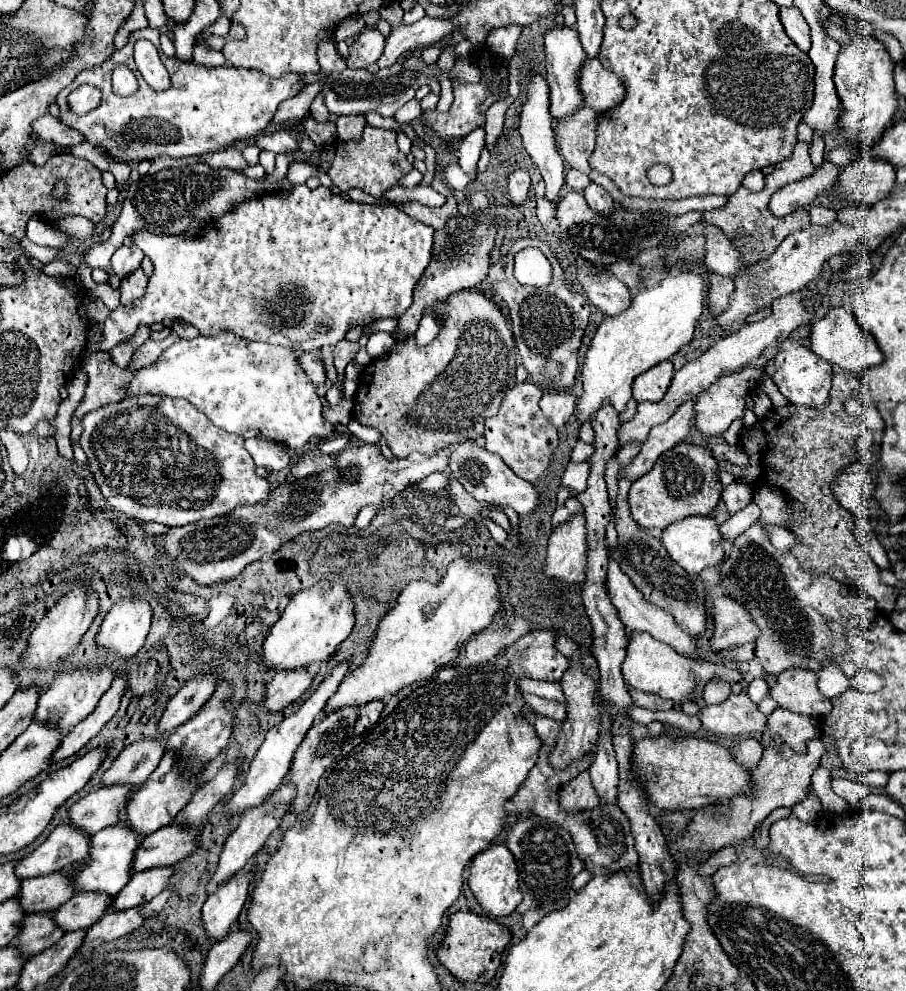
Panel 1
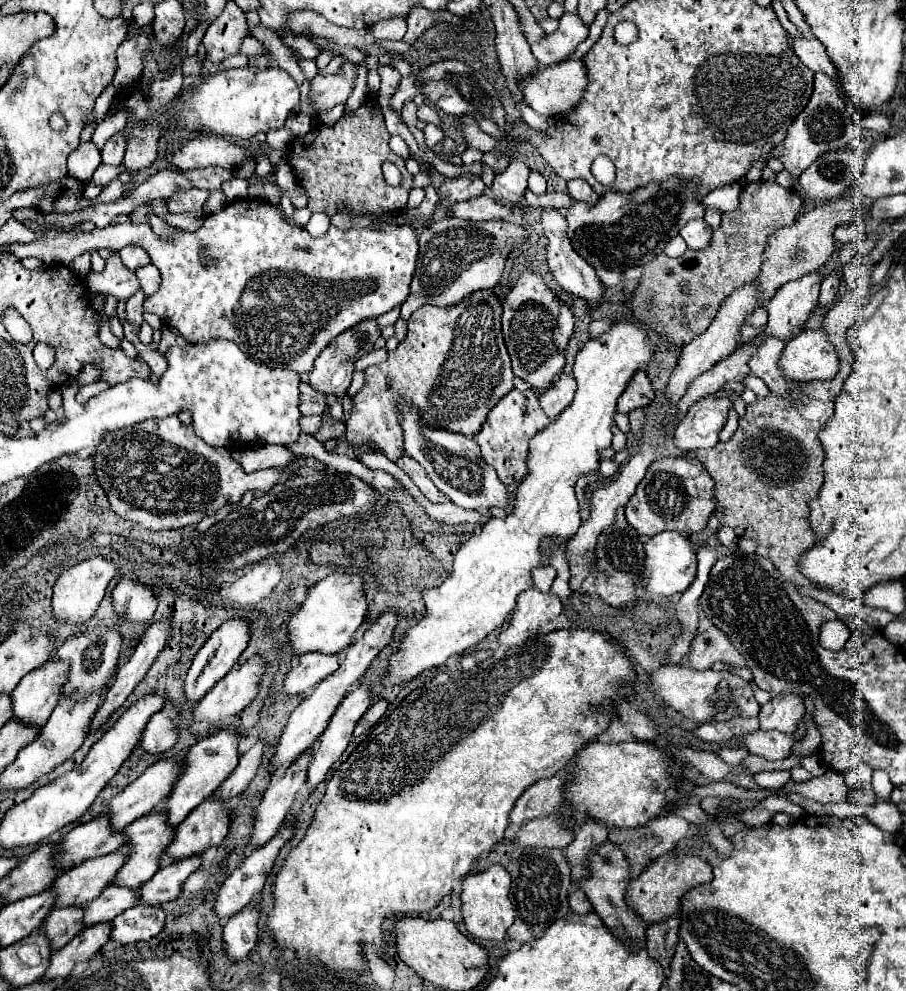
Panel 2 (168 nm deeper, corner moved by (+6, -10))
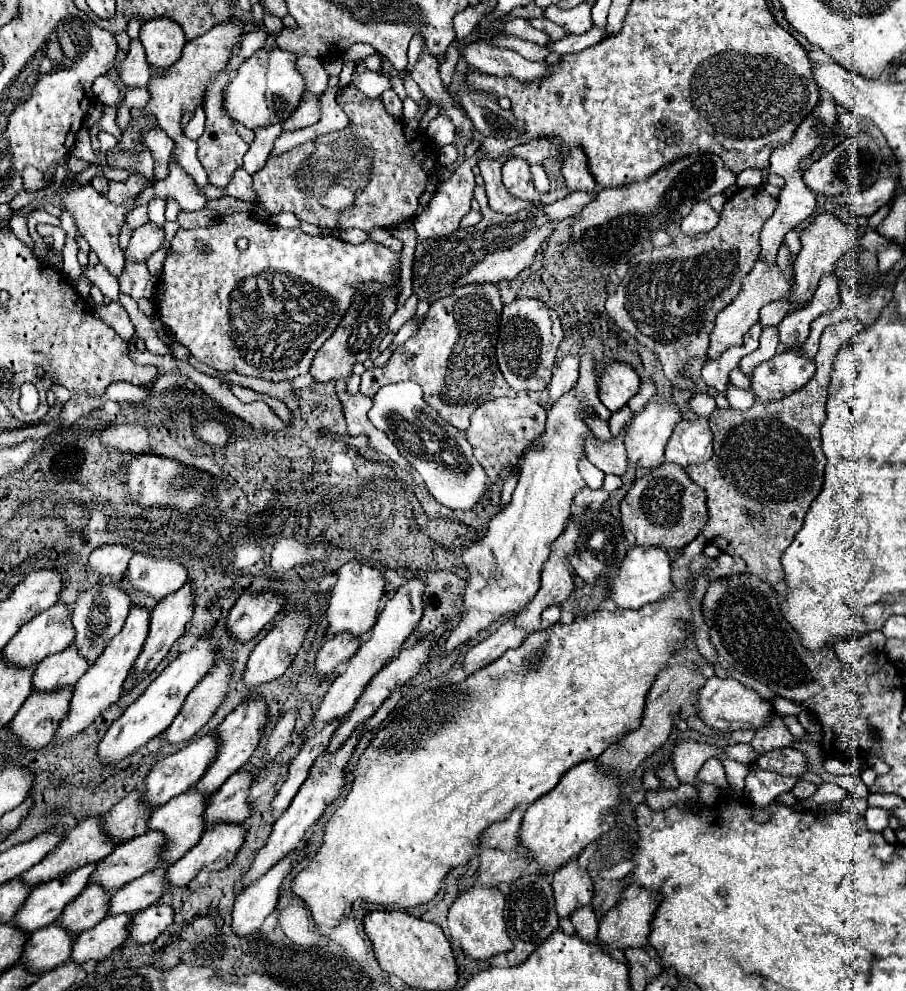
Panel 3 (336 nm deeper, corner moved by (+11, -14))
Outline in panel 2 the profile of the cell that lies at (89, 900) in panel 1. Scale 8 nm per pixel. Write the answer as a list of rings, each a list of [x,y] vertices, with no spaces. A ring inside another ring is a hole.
[[[106,886],[98,898],[94,898],[90,904],[84,906],[84,918],[82,918],[82,928],[110,922],[114,916],[122,914],[126,908],[136,906],[138,902],[138,892],[128,890],[122,886]]]

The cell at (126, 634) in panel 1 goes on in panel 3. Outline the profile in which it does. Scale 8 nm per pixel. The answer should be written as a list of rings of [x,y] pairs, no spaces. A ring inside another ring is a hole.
[[[137,552],[127,568],[133,588],[155,596],[157,600],[179,590],[187,580],[187,568],[173,558],[157,558],[149,552]]]

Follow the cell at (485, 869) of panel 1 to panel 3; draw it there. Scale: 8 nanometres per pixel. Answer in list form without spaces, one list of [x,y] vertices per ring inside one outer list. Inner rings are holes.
[[[473,886],[465,894],[459,894],[457,900],[451,904],[447,914],[447,924],[451,938],[461,944],[461,950],[477,960],[489,960],[497,954],[505,954],[513,950],[513,942],[507,936],[507,926],[503,920],[505,898],[499,888],[487,886]]]

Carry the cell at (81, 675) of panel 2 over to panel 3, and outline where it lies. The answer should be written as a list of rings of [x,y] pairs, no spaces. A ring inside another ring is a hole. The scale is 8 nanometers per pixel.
[[[107,580],[99,582],[93,588],[79,594],[75,608],[73,608],[73,626],[77,632],[73,644],[77,646],[81,656],[85,656],[89,660],[89,664],[93,664],[97,660],[97,656],[103,652],[103,646],[107,644],[107,640],[111,640],[115,634],[121,632],[125,618],[129,614],[129,606],[131,606],[129,592],[125,592],[123,588],[119,588],[117,584],[107,582]]]

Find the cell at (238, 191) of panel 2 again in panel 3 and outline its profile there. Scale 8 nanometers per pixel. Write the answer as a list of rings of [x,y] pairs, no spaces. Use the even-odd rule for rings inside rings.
[[[233,16],[229,22],[213,26],[203,36],[189,40],[187,46],[183,48],[181,60],[177,64],[173,64],[171,68],[167,68],[163,74],[155,74],[147,84],[149,100],[147,100],[145,110],[149,114],[153,114],[157,118],[157,122],[161,124],[161,128],[169,134],[169,138],[175,140],[173,158],[195,180],[197,186],[205,186],[205,184],[209,184],[209,180],[207,180],[203,166],[193,162],[193,160],[197,160],[197,142],[183,136],[181,118],[185,112],[195,112],[195,108],[199,108],[203,104],[205,92],[207,92],[209,84],[213,82],[213,76],[221,74],[227,68],[229,60],[233,58],[239,42],[241,42],[243,32],[245,32],[245,22],[239,16]]]

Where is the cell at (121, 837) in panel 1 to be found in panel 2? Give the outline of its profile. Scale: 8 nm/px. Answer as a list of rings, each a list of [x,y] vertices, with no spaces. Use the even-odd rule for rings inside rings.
[[[160,810],[146,814],[138,820],[134,820],[132,824],[128,824],[122,830],[122,836],[126,838],[124,844],[130,846],[130,854],[126,856],[126,864],[122,864],[122,868],[118,870],[118,876],[114,876],[112,884],[124,886],[124,888],[138,888],[140,884],[150,880],[156,874],[156,870],[160,868],[160,856],[162,856],[164,848],[170,844],[172,832],[174,832],[174,828],[168,828],[166,816]]]

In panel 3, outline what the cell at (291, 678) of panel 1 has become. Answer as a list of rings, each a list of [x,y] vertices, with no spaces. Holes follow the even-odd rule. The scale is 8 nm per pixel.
[[[335,636],[325,640],[325,644],[321,646],[319,654],[317,654],[317,662],[315,668],[321,676],[329,676],[333,674],[343,662],[347,662],[359,648],[359,638],[357,636]]]

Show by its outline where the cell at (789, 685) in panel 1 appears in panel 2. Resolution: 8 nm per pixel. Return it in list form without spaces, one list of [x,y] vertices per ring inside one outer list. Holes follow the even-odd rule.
[[[782,694],[772,696],[770,702],[762,704],[760,708],[760,728],[762,730],[780,730],[780,732],[794,732],[798,720],[804,714],[804,698],[798,694]]]

